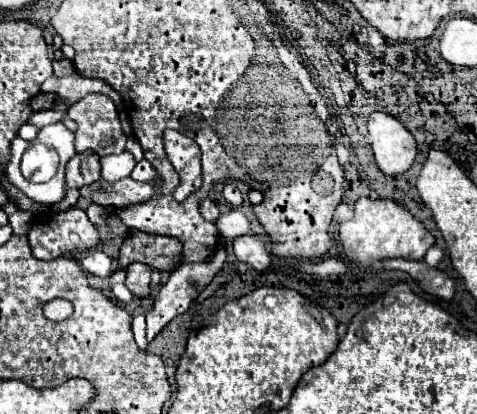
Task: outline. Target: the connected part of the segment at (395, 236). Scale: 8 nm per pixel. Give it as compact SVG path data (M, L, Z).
M362 196L354 204L354 218L340 224L340 240L346 258L358 268L370 268L372 262L386 258L422 260L426 250L434 244L434 236L418 222L404 206L392 198L368 198Z

